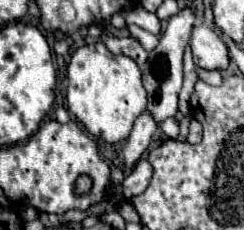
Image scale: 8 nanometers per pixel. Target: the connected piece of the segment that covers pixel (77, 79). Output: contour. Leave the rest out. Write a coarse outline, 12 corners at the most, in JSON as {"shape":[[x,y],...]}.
{"shape":[[103,41],[67,65],[67,105],[91,135],[127,139],[147,107],[137,63]]}

